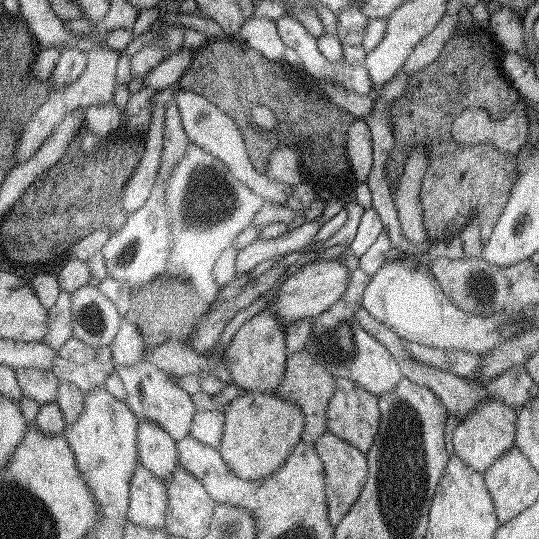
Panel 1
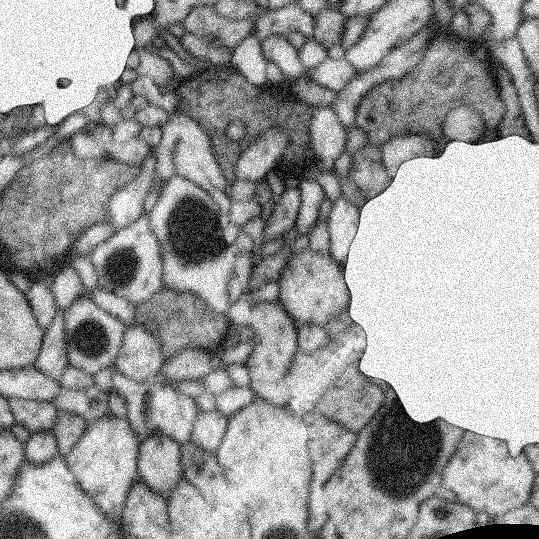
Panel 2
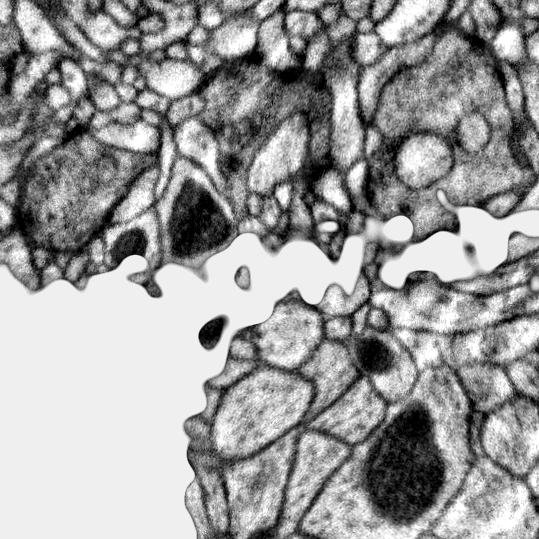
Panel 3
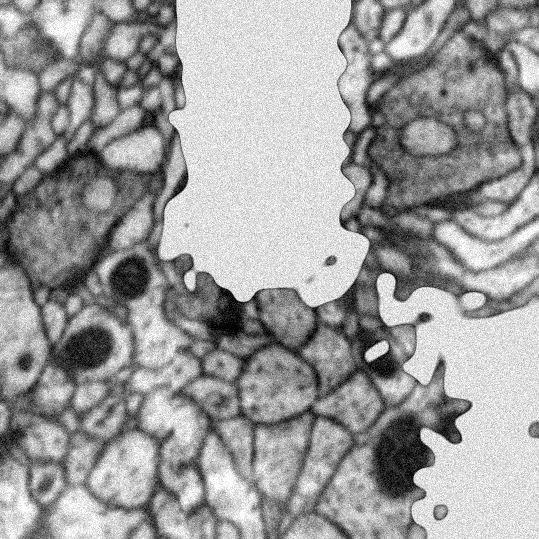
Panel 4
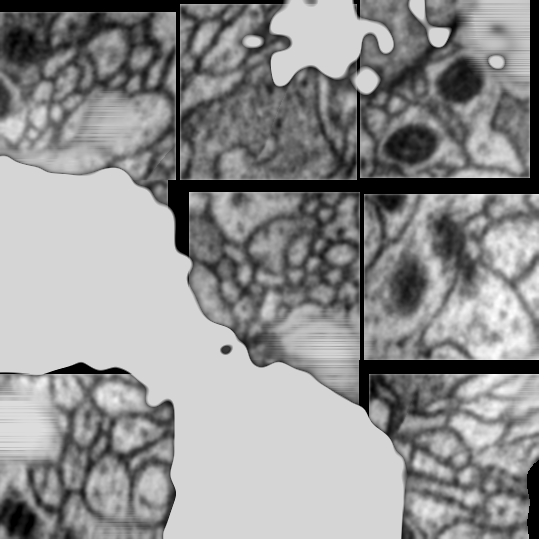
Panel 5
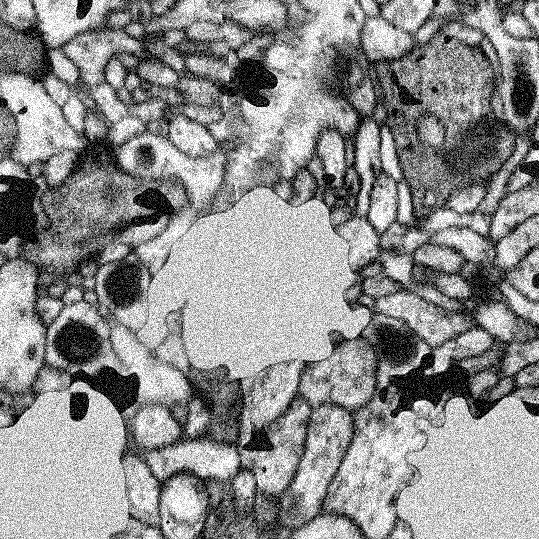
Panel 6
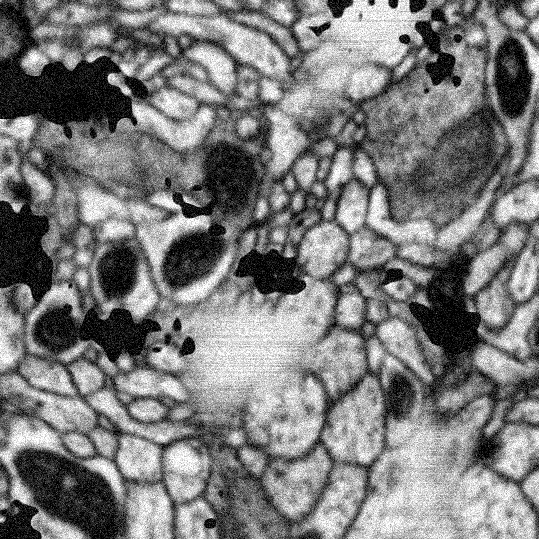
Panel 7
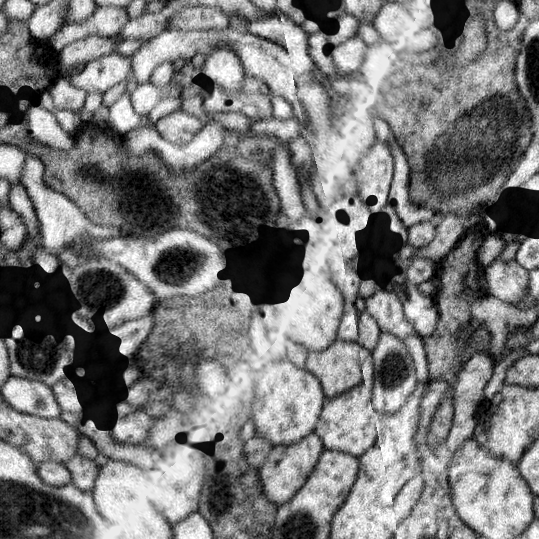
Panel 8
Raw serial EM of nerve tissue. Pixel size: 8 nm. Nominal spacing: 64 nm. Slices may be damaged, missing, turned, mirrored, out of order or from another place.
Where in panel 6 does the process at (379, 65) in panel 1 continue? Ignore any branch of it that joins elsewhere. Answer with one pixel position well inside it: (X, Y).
(412, 7)

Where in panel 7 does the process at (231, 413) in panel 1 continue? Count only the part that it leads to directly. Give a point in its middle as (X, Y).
(287, 411)

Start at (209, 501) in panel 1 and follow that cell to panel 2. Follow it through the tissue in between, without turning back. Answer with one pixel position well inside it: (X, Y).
(191, 512)

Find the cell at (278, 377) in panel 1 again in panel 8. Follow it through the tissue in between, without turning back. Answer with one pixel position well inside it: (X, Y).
(313, 317)

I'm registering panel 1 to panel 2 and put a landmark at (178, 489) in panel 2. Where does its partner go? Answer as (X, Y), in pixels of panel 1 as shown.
(183, 486)

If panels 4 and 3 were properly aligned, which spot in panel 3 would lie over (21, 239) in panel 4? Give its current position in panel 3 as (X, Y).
(34, 201)

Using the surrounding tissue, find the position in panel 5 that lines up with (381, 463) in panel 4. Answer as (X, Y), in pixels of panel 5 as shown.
(391, 297)

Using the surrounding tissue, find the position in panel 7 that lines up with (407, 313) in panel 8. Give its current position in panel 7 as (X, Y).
(417, 347)

